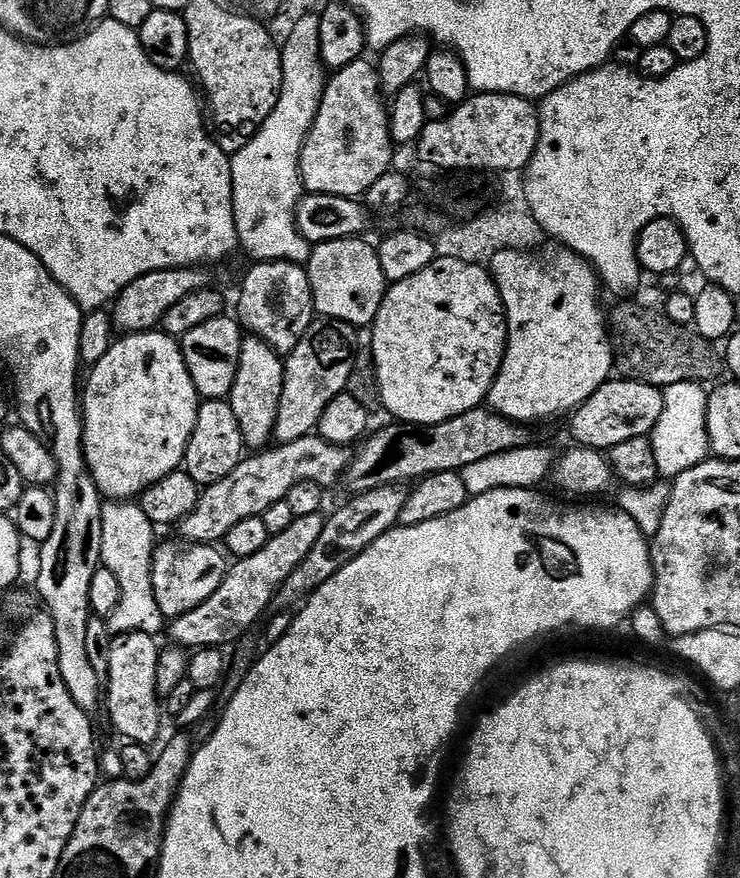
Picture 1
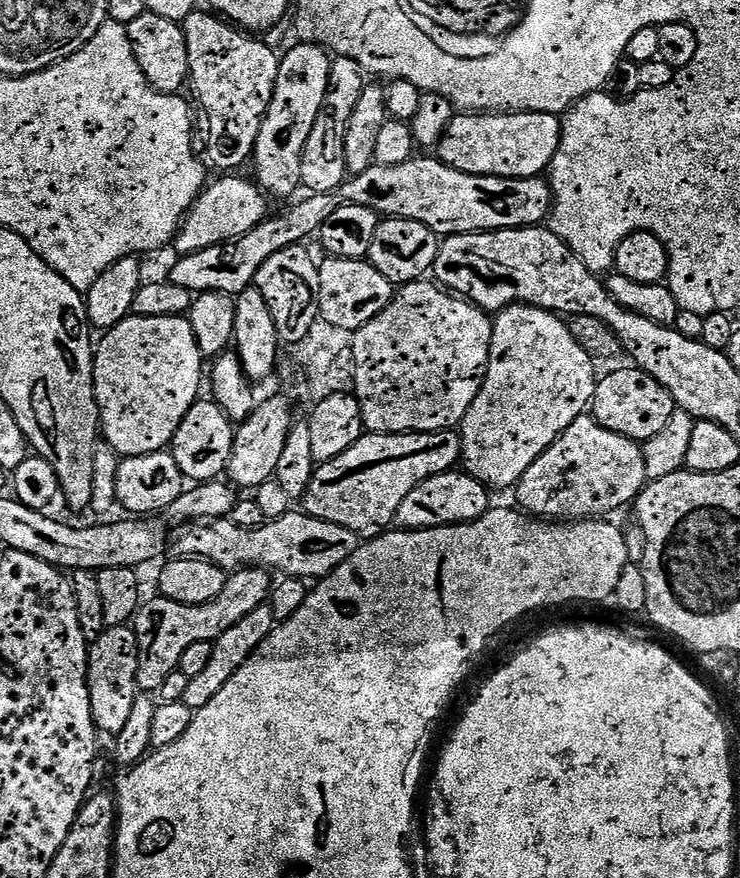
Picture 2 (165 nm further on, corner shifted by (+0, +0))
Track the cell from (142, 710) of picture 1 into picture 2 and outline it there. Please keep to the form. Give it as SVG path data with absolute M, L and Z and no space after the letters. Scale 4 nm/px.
M105 627L104 631L95 637L90 648L88 662L88 689L90 690L90 706L92 721L96 723L101 733L118 734L130 722L131 711L138 695L140 678L140 662L142 659L142 644L136 641L131 627Z

